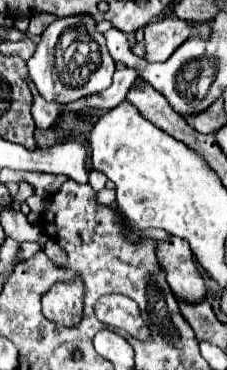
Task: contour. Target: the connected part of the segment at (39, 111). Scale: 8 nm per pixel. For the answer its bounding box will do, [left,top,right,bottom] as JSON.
[27,78,63,129]

